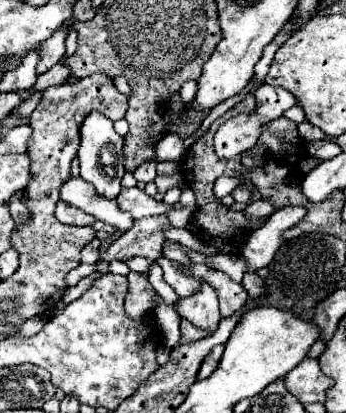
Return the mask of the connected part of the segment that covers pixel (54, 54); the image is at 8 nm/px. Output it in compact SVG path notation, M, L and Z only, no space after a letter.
M60 29L50 39L46 39L46 43L42 43L42 47L40 47L40 63L38 63L38 69L36 69L38 75L46 73L52 65L56 65L64 57L64 53L66 53L64 41L66 41L66 33L64 33L64 29Z

